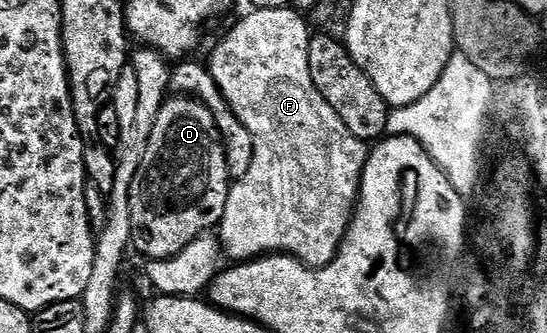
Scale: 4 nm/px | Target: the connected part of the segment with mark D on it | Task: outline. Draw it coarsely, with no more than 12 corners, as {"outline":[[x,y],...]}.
{"outline":[[164,101],[130,183],[131,248],[215,230],[230,178],[214,115]]}

